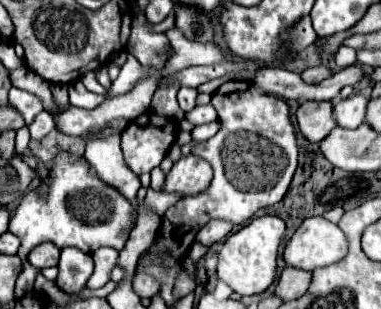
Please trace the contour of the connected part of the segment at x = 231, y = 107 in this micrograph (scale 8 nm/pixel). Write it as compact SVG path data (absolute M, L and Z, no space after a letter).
M250 81L222 83L210 99L218 111L220 131L204 143L192 147L192 155L206 159L214 169L212 185L196 195L174 203L162 217L160 231L152 247L164 247L172 251L176 259L186 257L194 243L194 235L212 219L224 219L232 225L246 223L260 207L278 203L298 165L298 145L294 127L290 123L288 105L256 89Z

